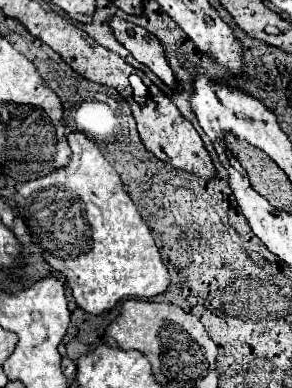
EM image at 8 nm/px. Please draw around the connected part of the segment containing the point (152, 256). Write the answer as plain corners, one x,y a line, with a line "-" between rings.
71,132
67,138
73,152
69,166
45,178
19,182
15,186
17,210
29,228
33,244
41,248
41,254
47,260
47,264
67,278
67,284
73,292
75,302
89,314
101,316
103,312
113,310
115,304
125,298
147,300
167,292
171,284
171,276
161,260
161,254
159,254
159,248
155,246
151,230
143,222
139,210
135,208
119,174
105,160
97,144
89,140
85,134

